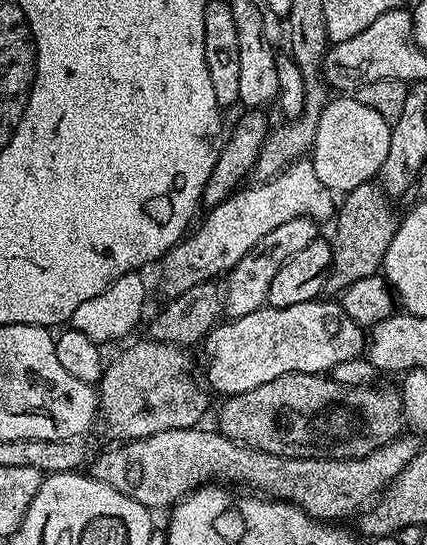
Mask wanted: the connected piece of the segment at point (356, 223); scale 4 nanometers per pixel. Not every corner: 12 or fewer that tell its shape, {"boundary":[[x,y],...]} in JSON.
{"boundary":[[379,184],[343,194],[327,288],[377,276],[398,213]]}

